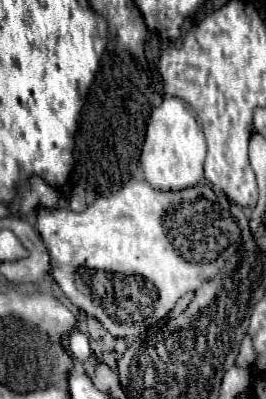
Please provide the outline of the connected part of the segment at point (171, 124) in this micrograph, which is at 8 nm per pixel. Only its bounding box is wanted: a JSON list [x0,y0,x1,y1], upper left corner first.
[141,97,205,191]

